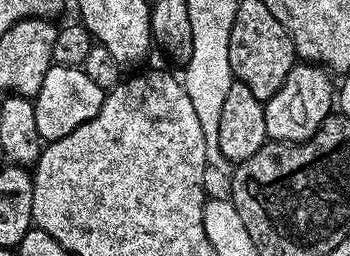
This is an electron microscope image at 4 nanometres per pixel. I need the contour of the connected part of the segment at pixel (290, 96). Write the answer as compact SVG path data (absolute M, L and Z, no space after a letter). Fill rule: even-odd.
M298 62L286 74L286 82L282 82L282 90L274 94L264 104L266 120L266 136L269 141L278 144L300 144L309 140L322 126L326 117L334 112L334 84L328 69L319 64Z

